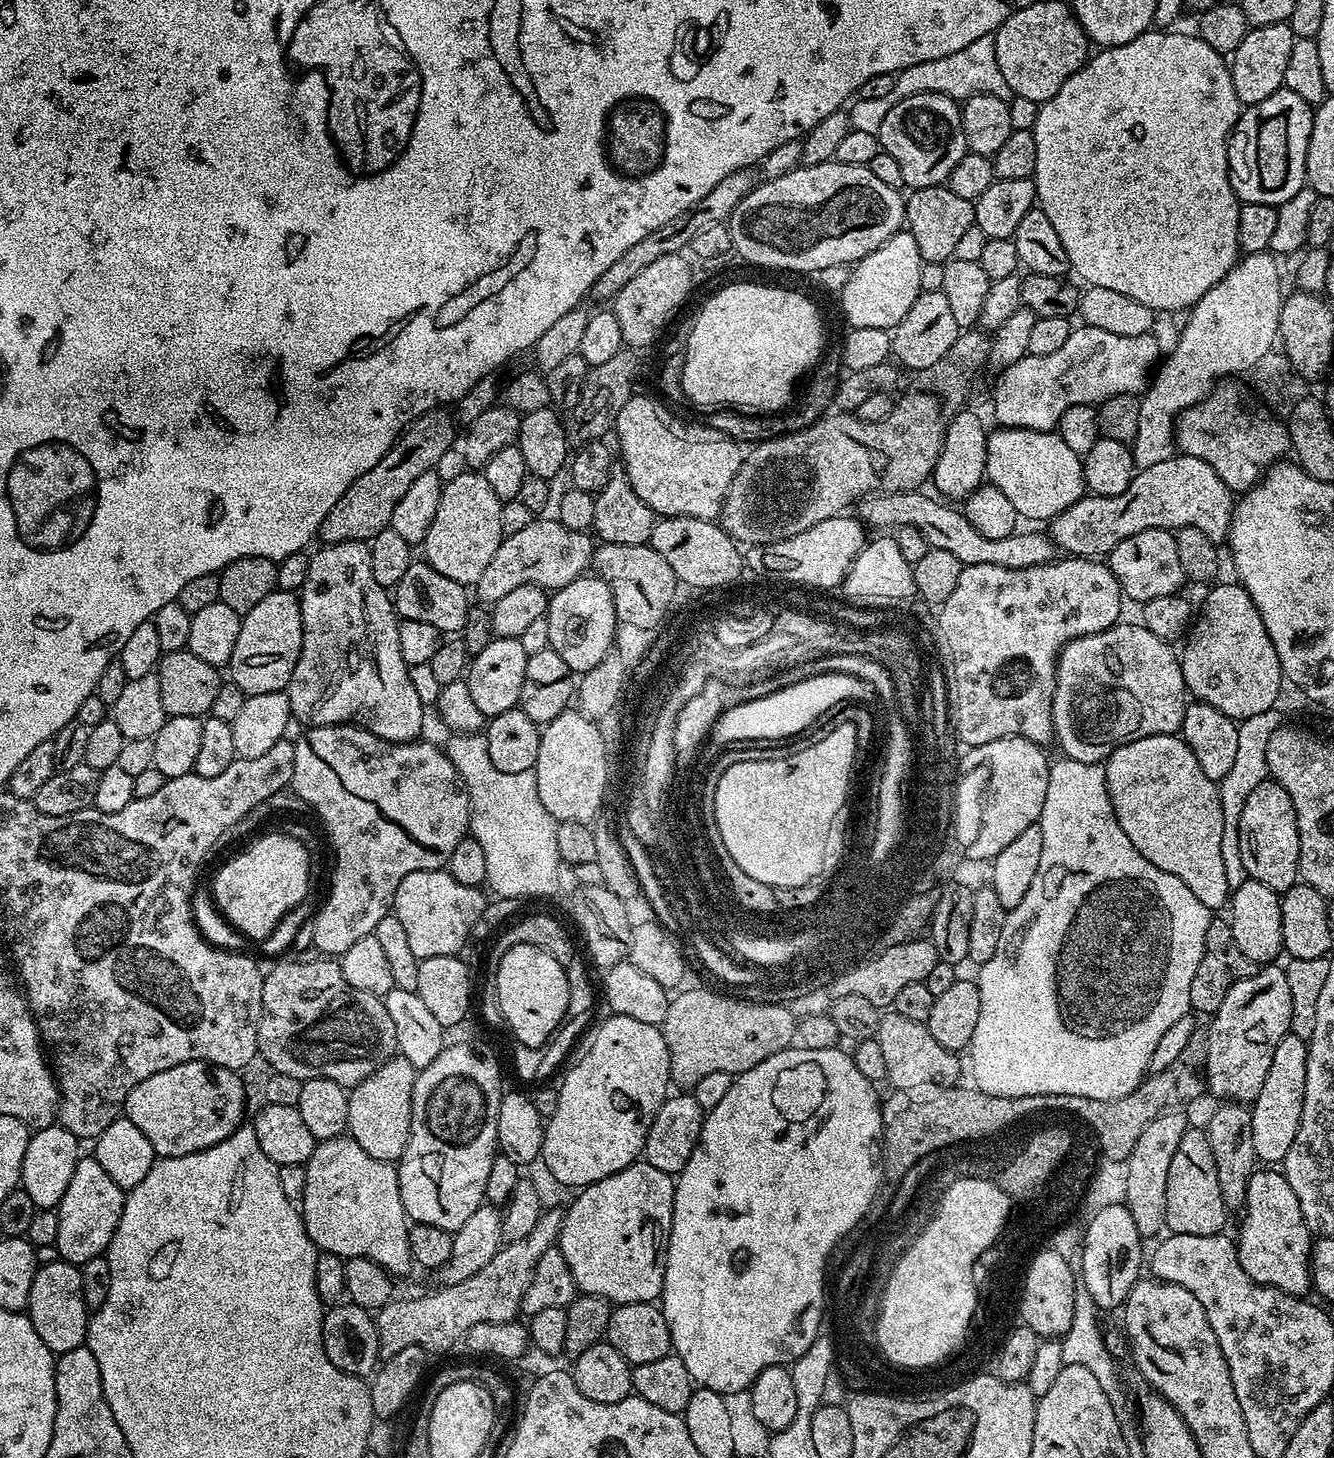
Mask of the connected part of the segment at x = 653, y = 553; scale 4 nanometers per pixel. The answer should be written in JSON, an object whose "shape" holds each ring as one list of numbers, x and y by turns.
{"shape":[[601,543,593,551,591,567,595,575,610,586,610,594,614,598,614,610,620,624,629,624,649,630,656,630,662,622,660,613,663,613,664,606,669,602,669,597,676,597,676,577,669,572,670,565,658,554,658,550,652,548,651,543,647,544,606,544]]}

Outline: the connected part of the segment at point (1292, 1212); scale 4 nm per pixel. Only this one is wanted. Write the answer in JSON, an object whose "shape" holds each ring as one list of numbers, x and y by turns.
{"shape":[[1264,1166,1253,1172,1246,1186,1242,1215,1244,1217,1240,1220,1240,1237,1235,1237,1234,1240,1236,1257,1242,1270,1246,1270,1246,1274,1250,1274,1250,1278,1256,1284,1277,1288,1291,1296,1303,1297,1309,1291,1312,1283,1308,1263,1314,1236,1308,1230,1308,1223,1302,1218,1302,1206,1298,1206,1298,1194,1290,1190,1290,1182,1285,1178,1283,1171]]}

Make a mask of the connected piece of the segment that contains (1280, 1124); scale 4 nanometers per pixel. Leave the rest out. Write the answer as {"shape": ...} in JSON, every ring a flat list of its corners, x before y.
{"shape":[[1291,1034,1282,1038,1274,1050,1270,1070,1266,1073,1266,1082,1251,1105,1252,1137,1254,1154,1257,1161,1268,1166,1279,1165,1286,1158,1302,1118,1302,1102,1306,1094,1306,1058,1308,1046,1305,1040]]}

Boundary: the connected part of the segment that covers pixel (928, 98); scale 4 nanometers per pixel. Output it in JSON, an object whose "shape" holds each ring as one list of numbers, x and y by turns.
{"shape":[[923,92,902,98,886,114,879,133,880,147,898,162,902,178,909,189,943,185,950,170,962,162,969,151,963,132,961,105,948,96]]}

